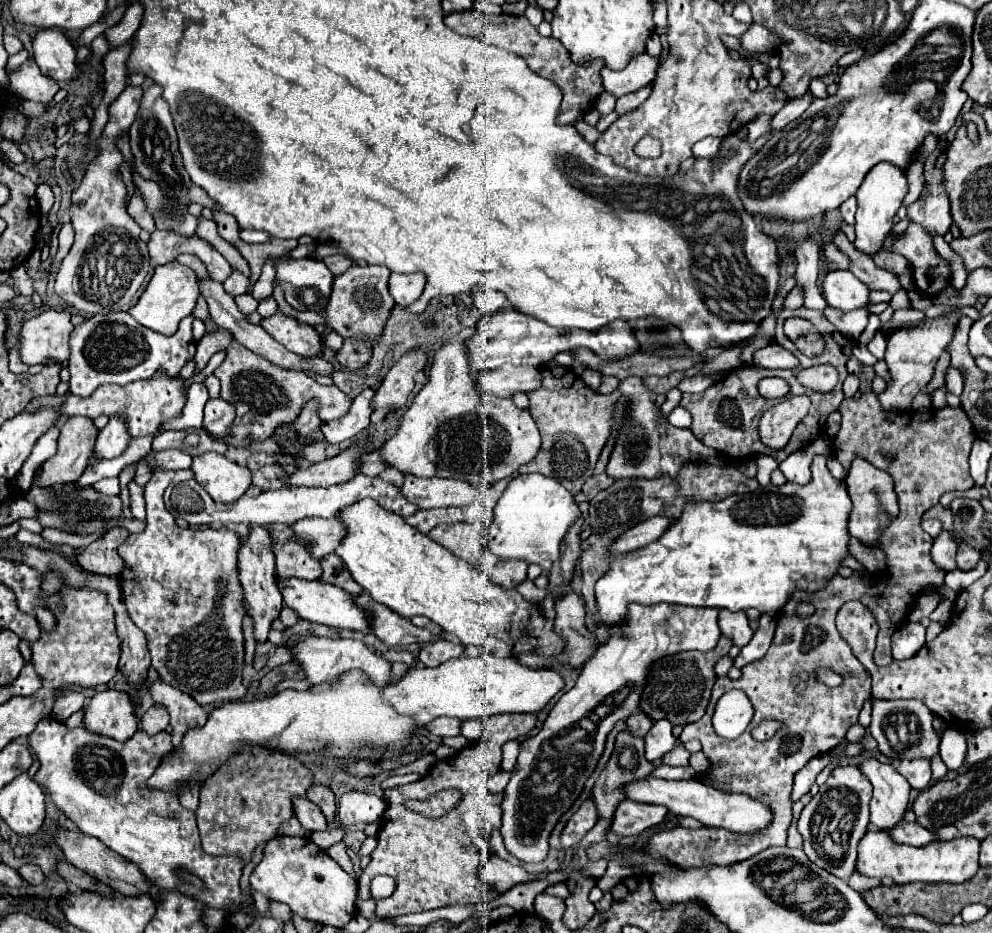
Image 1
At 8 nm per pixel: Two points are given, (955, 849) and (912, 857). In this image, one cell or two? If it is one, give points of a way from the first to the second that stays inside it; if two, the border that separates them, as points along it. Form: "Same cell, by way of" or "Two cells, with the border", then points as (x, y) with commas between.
Same cell, by way of (946, 861)

